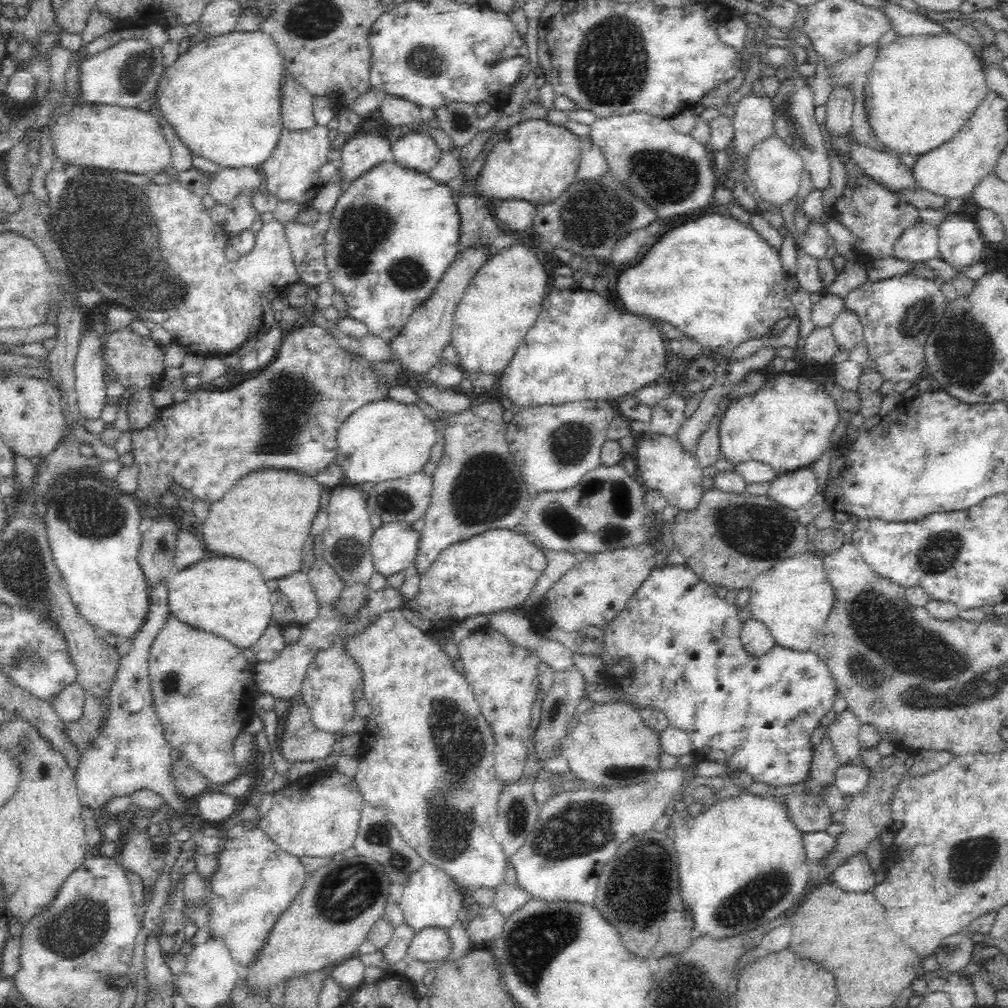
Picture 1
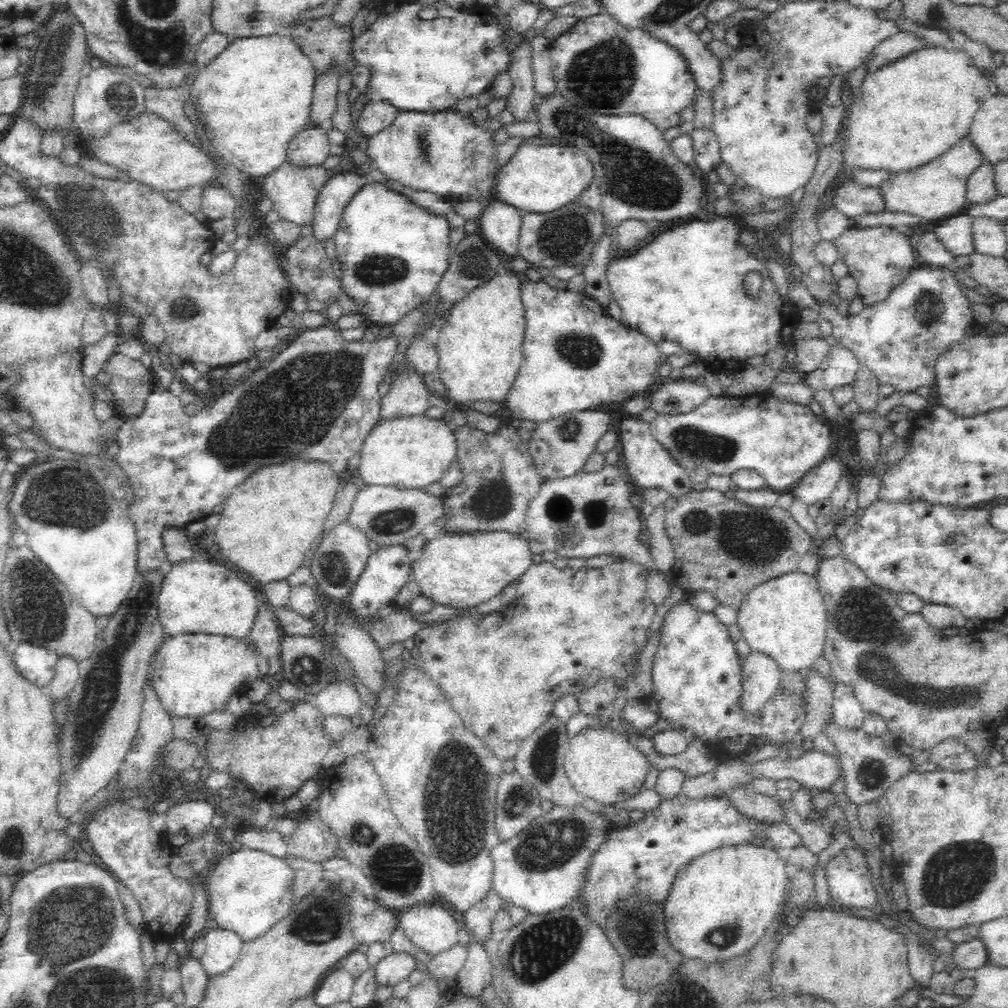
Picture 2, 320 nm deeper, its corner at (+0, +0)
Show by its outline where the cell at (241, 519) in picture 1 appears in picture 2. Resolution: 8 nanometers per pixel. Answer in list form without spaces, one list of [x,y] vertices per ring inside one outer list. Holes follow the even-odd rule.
[[[298,458],[254,472],[223,502],[224,510],[220,521],[210,530],[219,551],[234,566],[246,570],[254,580],[262,584],[288,578],[304,562],[315,539],[324,532],[326,519],[340,488],[339,482],[339,476],[334,475],[327,465],[315,461],[300,462]]]

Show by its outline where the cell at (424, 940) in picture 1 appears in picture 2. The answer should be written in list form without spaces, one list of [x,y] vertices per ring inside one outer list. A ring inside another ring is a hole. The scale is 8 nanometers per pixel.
[[[392,952],[390,956],[382,959],[376,968],[376,975],[379,986],[394,986],[410,977],[410,974],[417,970],[419,961],[406,952]]]

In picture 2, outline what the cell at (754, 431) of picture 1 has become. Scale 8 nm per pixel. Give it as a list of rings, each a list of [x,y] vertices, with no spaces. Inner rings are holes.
[[[769,393],[738,397],[731,397],[724,394],[714,396],[710,394],[704,399],[704,402],[702,402],[700,406],[697,406],[690,412],[680,414],[657,413],[656,417],[649,422],[649,429],[651,430],[653,437],[658,439],[658,442],[661,442],[662,446],[665,446],[666,449],[673,454],[673,457],[677,459],[677,462],[688,470],[692,470],[694,466],[702,466],[711,474],[731,476],[738,470],[748,469],[758,472],[758,474],[765,479],[765,484],[770,489],[774,489],[776,492],[790,492],[792,488],[796,486],[796,482],[800,482],[800,480],[804,478],[804,474],[806,474],[806,472],[809,472],[814,468],[814,466],[818,466],[818,464],[821,464],[826,458],[832,456],[832,450],[830,449],[832,444],[832,425],[830,425],[825,417],[814,414],[814,412],[810,410],[809,404],[798,404],[796,402],[792,402],[791,400],[780,400]]]

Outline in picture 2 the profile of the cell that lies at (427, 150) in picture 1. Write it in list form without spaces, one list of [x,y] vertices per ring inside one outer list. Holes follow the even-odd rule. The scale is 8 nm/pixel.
[[[453,108],[436,113],[401,111],[391,126],[366,143],[366,154],[378,170],[404,186],[433,192],[451,202],[479,198],[483,206],[496,195],[497,145],[493,134]]]

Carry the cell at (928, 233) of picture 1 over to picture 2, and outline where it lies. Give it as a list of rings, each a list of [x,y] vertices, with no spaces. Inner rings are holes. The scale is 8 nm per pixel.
[[[935,230],[932,232],[924,232],[918,238],[918,246],[916,246],[916,257],[918,264],[925,264],[932,267],[952,267],[955,263],[955,256],[948,252],[943,242],[938,238]]]

